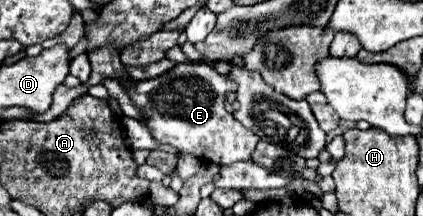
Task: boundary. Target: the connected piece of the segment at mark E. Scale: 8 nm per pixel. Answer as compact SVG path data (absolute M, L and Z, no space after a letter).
M195 62L177 64L173 70L169 70L163 76L157 76L153 80L145 80L145 82L137 82L131 86L123 84L123 88L129 92L131 100L145 112L147 128L151 130L153 138L159 140L161 144L171 144L185 154L193 154L193 156L213 162L217 166L233 164L239 160L251 160L251 154L259 142L259 136L255 132L251 132L249 128L245 128L241 122L237 122L233 118L233 114L229 114L225 110L225 104L223 104L225 92L237 90L237 84L233 84L233 80L229 80L227 76L217 74L207 64L195 64Z

